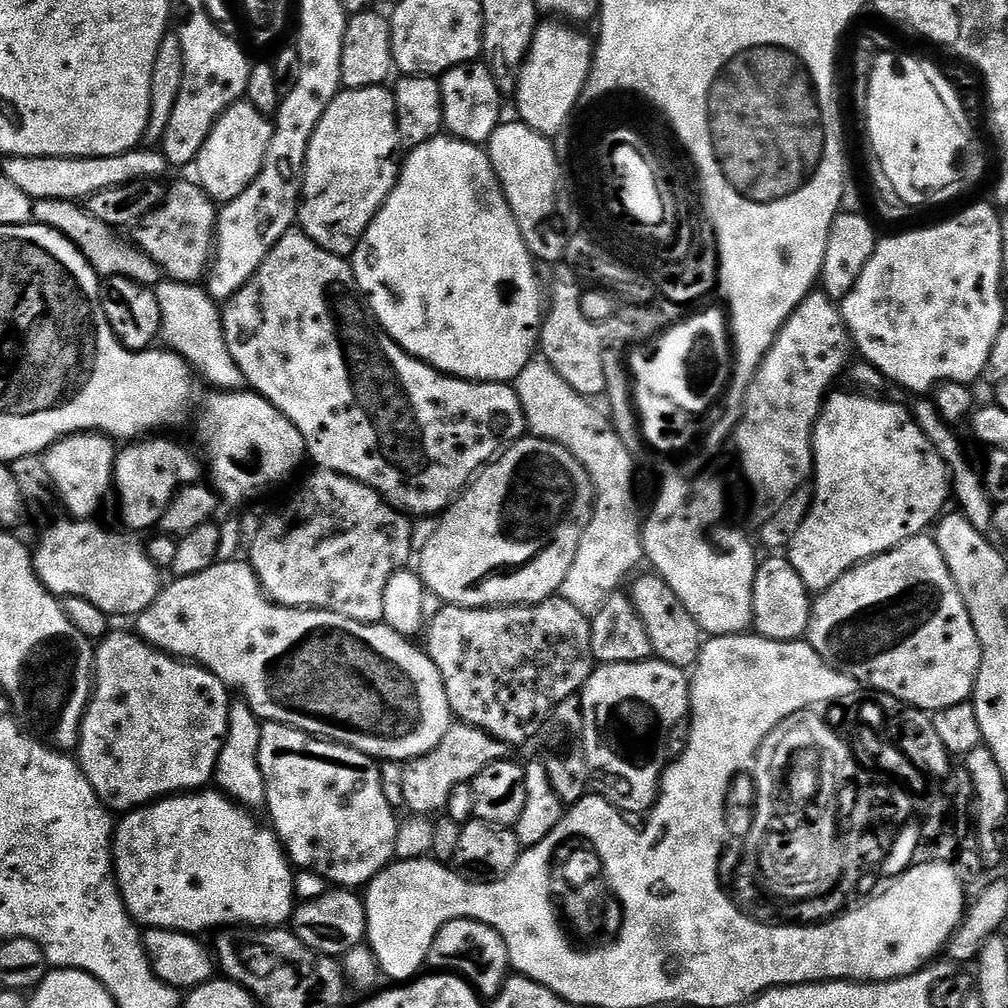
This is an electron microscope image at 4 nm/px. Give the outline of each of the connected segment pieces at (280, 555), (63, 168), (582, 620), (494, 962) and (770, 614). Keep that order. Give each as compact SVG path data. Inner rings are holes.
M320 468L281 512L261 523L247 545L247 559L264 592L276 604L287 608L317 608L342 614L354 622L378 624L384 618L386 582L414 556L412 528L408 523L409 517L393 508L369 484Z
M141 146L113 156L10 156L3 161L2 175L10 178L22 194L37 200L87 201L88 197L114 186L133 184L135 180L159 181L170 165L163 151Z
M560 595L537 604L509 604L490 608L463 608L449 604L427 621L428 656L438 666L446 686L453 717L480 728L506 746L535 741L546 718L563 700L577 695L592 673L592 621L578 606L570 606Z
M455 920L438 930L434 946L430 946L427 967L447 970L467 980L484 998L495 998L510 975L506 942L493 928L473 920Z
M780 554L769 556L772 556L769 560L761 559L756 565L752 628L755 635L764 636L767 640L800 640L807 633L812 617L813 597L787 558Z

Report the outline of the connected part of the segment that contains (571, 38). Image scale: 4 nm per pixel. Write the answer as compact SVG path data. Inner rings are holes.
M548 18L545 22L537 23L536 33L532 39L532 48L528 51L528 58L520 67L520 77L516 83L514 103L520 111L519 119L530 125L535 132L553 134L569 119L573 119L579 96L585 93L590 70L594 67L594 40L586 33L579 32L579 27L568 22L561 22L556 18Z

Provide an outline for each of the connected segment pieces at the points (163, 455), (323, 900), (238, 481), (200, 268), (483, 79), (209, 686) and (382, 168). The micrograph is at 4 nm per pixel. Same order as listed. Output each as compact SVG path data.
M160 438L137 439L116 453L114 492L120 495L120 516L125 524L123 527L132 534L140 534L136 532L144 532L147 528L155 529L181 487L201 479L201 461L200 464L196 461L190 449L183 448L176 440L156 439Z
M339 886L329 887L329 892L295 905L290 921L291 931L312 952L321 956L342 958L350 950L361 947L368 935L366 906L359 891Z
M208 390L200 404L200 417L196 420L200 431L200 444L208 455L206 468L212 471L210 484L218 493L219 499L228 504L244 504L247 500L256 500L267 488L280 484L303 460L306 460L304 439L299 430L290 422L290 418L277 410L265 396L254 390L221 391Z
M191 179L169 187L157 208L146 213L135 225L135 243L159 266L169 280L194 284L205 279L216 242L218 205Z
M483 62L460 64L439 77L439 82L447 135L455 136L457 140L465 140L467 144L487 145L494 130L502 123L500 117L502 97L498 90L498 82L494 82L494 74L488 65Z
M109 631L108 635L99 641L94 648L92 699L88 701L88 708L84 711L84 721L80 727L80 742L78 745L80 769L84 771L90 786L94 786L94 790L101 800L108 805L109 809L115 810L117 813L120 811L120 814L127 814L143 805L153 804L155 800L163 800L165 796L195 793L197 790L213 783L216 774L216 763L228 733L228 710L230 705L230 697L228 698L228 696L230 696L230 689L209 668L204 668L201 664L195 662L169 656L167 652L159 652L155 646L147 644L142 637L136 635L135 631Z
M387 87L349 88L338 93L334 102L326 106L326 114L322 114L310 138L298 209L299 231L305 232L315 244L335 256L351 257L364 237L364 231L376 217L376 211L383 206L384 199L396 184L402 167L401 161L396 161L399 152L402 152L402 145L396 125L396 107Z

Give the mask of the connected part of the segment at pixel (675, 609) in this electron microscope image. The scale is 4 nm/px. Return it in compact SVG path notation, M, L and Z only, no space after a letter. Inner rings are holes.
M649 574L640 576L633 582L630 595L632 605L636 607L646 626L646 634L650 638L655 659L673 664L675 668L691 669L700 656L700 649L704 647L706 636L700 631L698 622L694 622L690 610L682 606L678 594L670 590L670 586L661 576Z

